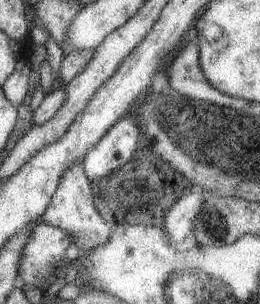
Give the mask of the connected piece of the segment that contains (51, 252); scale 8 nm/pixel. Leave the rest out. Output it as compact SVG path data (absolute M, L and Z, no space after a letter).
M40 224L32 231L31 240L24 247L19 275L26 287L40 287L60 265L72 237L64 229Z

